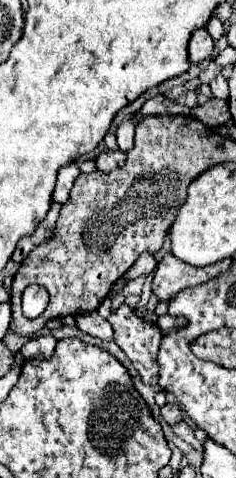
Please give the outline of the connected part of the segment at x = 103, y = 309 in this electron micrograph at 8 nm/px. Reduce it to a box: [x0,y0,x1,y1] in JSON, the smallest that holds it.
[98,300,162,384]

